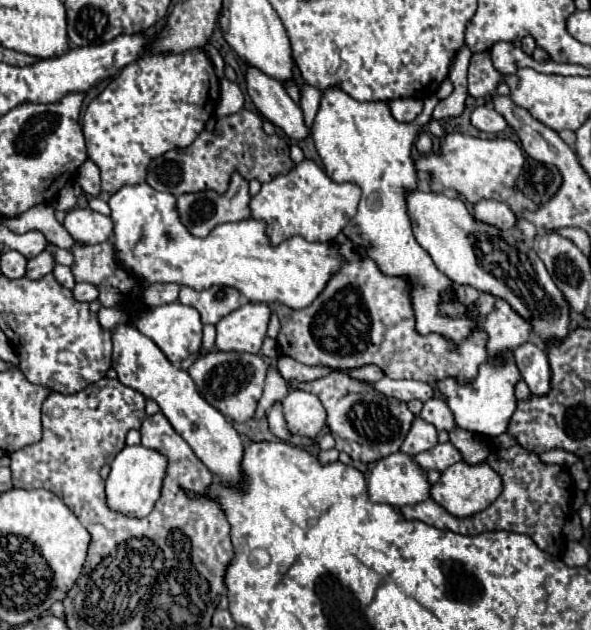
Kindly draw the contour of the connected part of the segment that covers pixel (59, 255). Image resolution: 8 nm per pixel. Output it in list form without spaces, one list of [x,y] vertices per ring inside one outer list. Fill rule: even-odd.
[[[47,244],[47,250],[55,250],[55,260],[57,260],[57,264],[73,266],[73,254],[71,254],[69,250],[61,250],[61,248],[55,248],[53,244]]]

